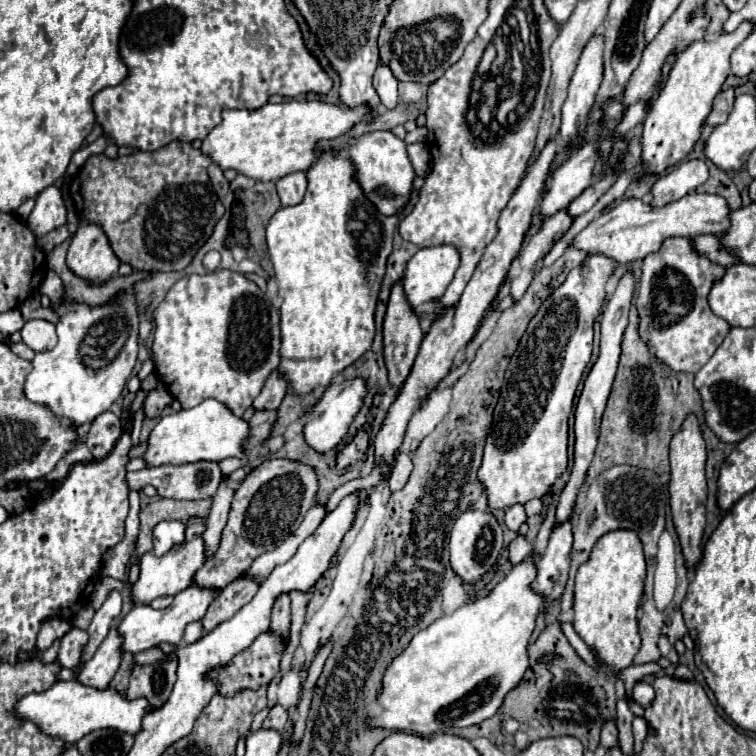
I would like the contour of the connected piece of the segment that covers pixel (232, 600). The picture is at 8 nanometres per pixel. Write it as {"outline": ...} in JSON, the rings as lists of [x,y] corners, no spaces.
{"outline":[[[236,578],[232,584],[220,590],[220,594],[216,596],[216,600],[212,600],[212,604],[208,606],[208,612],[200,620],[204,630],[210,632],[220,622],[230,620],[244,604],[252,600],[256,590],[258,590],[258,584],[252,582],[250,578]]]}

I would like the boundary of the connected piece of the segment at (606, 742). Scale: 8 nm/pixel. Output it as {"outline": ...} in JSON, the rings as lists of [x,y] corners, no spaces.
{"outline":[[[606,720],[604,728],[600,730],[600,744],[604,748],[614,748],[618,746],[618,728],[614,724],[614,720]]]}

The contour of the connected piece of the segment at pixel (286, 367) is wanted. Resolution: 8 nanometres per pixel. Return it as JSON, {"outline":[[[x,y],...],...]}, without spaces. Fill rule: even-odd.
{"outline":[[[336,152],[322,154],[306,172],[308,190],[302,204],[280,208],[266,228],[268,254],[278,282],[278,294],[282,298],[278,374],[288,382],[294,396],[306,396],[316,388],[328,388],[332,378],[346,366],[354,364],[374,340],[374,312],[386,260],[392,252],[392,234],[398,216],[382,216],[362,194],[352,174],[354,166],[348,158],[338,156]]]}

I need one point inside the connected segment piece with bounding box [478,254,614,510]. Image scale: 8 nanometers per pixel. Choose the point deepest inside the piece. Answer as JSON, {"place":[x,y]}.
{"place":[525,451]}

